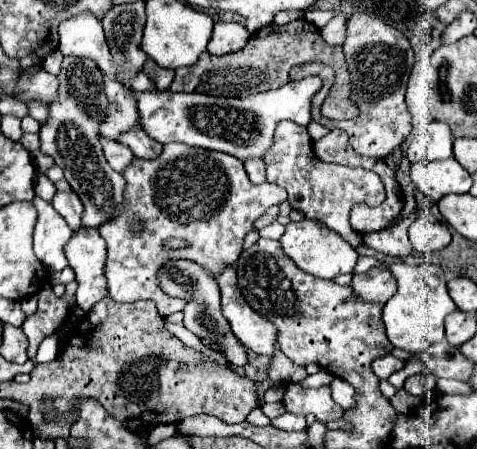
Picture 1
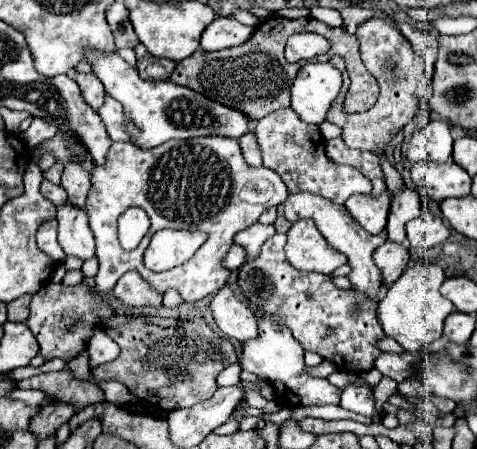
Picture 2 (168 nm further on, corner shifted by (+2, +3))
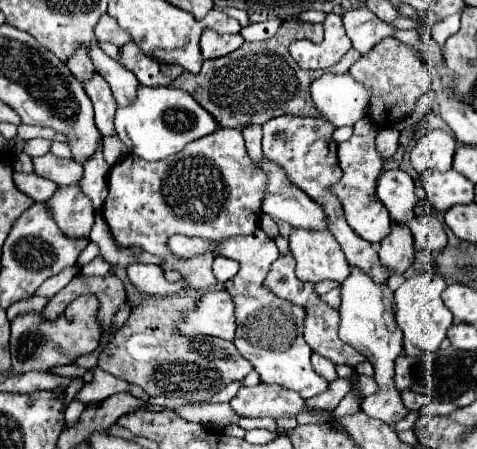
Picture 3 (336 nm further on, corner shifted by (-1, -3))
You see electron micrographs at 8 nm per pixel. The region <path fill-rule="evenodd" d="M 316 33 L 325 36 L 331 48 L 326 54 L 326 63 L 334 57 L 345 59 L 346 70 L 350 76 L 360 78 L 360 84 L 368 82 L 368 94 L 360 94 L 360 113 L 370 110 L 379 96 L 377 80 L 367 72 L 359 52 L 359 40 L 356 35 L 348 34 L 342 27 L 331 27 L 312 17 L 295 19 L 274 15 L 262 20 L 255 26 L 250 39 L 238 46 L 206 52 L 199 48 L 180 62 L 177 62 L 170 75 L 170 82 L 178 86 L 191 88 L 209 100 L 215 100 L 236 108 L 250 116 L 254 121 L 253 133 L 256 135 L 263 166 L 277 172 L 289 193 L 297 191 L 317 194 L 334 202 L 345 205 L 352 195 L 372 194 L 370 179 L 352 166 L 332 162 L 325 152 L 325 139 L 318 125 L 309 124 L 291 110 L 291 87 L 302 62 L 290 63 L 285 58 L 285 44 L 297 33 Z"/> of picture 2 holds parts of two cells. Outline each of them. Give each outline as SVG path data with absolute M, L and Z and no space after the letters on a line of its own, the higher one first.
M274 15L255 26L250 39L238 46L214 52L199 48L189 58L177 62L170 75L170 82L191 88L209 100L221 102L229 108L236 108L256 122L275 110L289 107L291 87L302 62L290 63L286 60L285 44L294 34L303 32L320 34L330 41L331 48L326 54L326 63L334 55L340 56L345 59L346 70L350 76L360 78L360 84L368 82L368 94L360 94L360 113L370 110L376 104L379 87L377 80L367 72L361 60L356 35L348 34L342 27L328 26L312 17L289 19Z
M291 107L275 110L254 122L253 133L260 147L263 166L277 172L289 193L302 191L317 194L340 205L345 205L352 195L372 194L370 179L352 166L332 162L326 156L325 139L320 134L318 125L301 120Z

